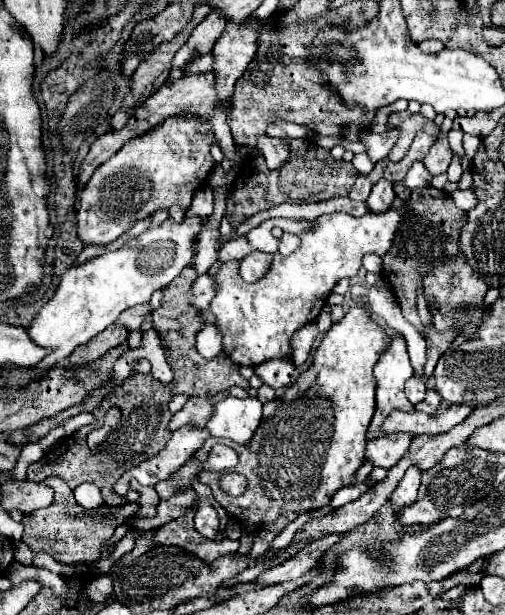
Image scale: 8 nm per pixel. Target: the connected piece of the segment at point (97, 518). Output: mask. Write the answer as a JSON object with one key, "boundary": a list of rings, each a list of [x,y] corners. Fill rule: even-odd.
{"boundary":[[[47,478],[45,480],[53,490],[55,498],[51,506],[25,514],[23,516],[23,542],[33,550],[45,550],[61,564],[77,564],[77,562],[97,562],[101,558],[103,544],[113,536],[113,528],[109,528],[109,512],[93,512],[83,510],[75,498],[73,490],[61,478]]]}

